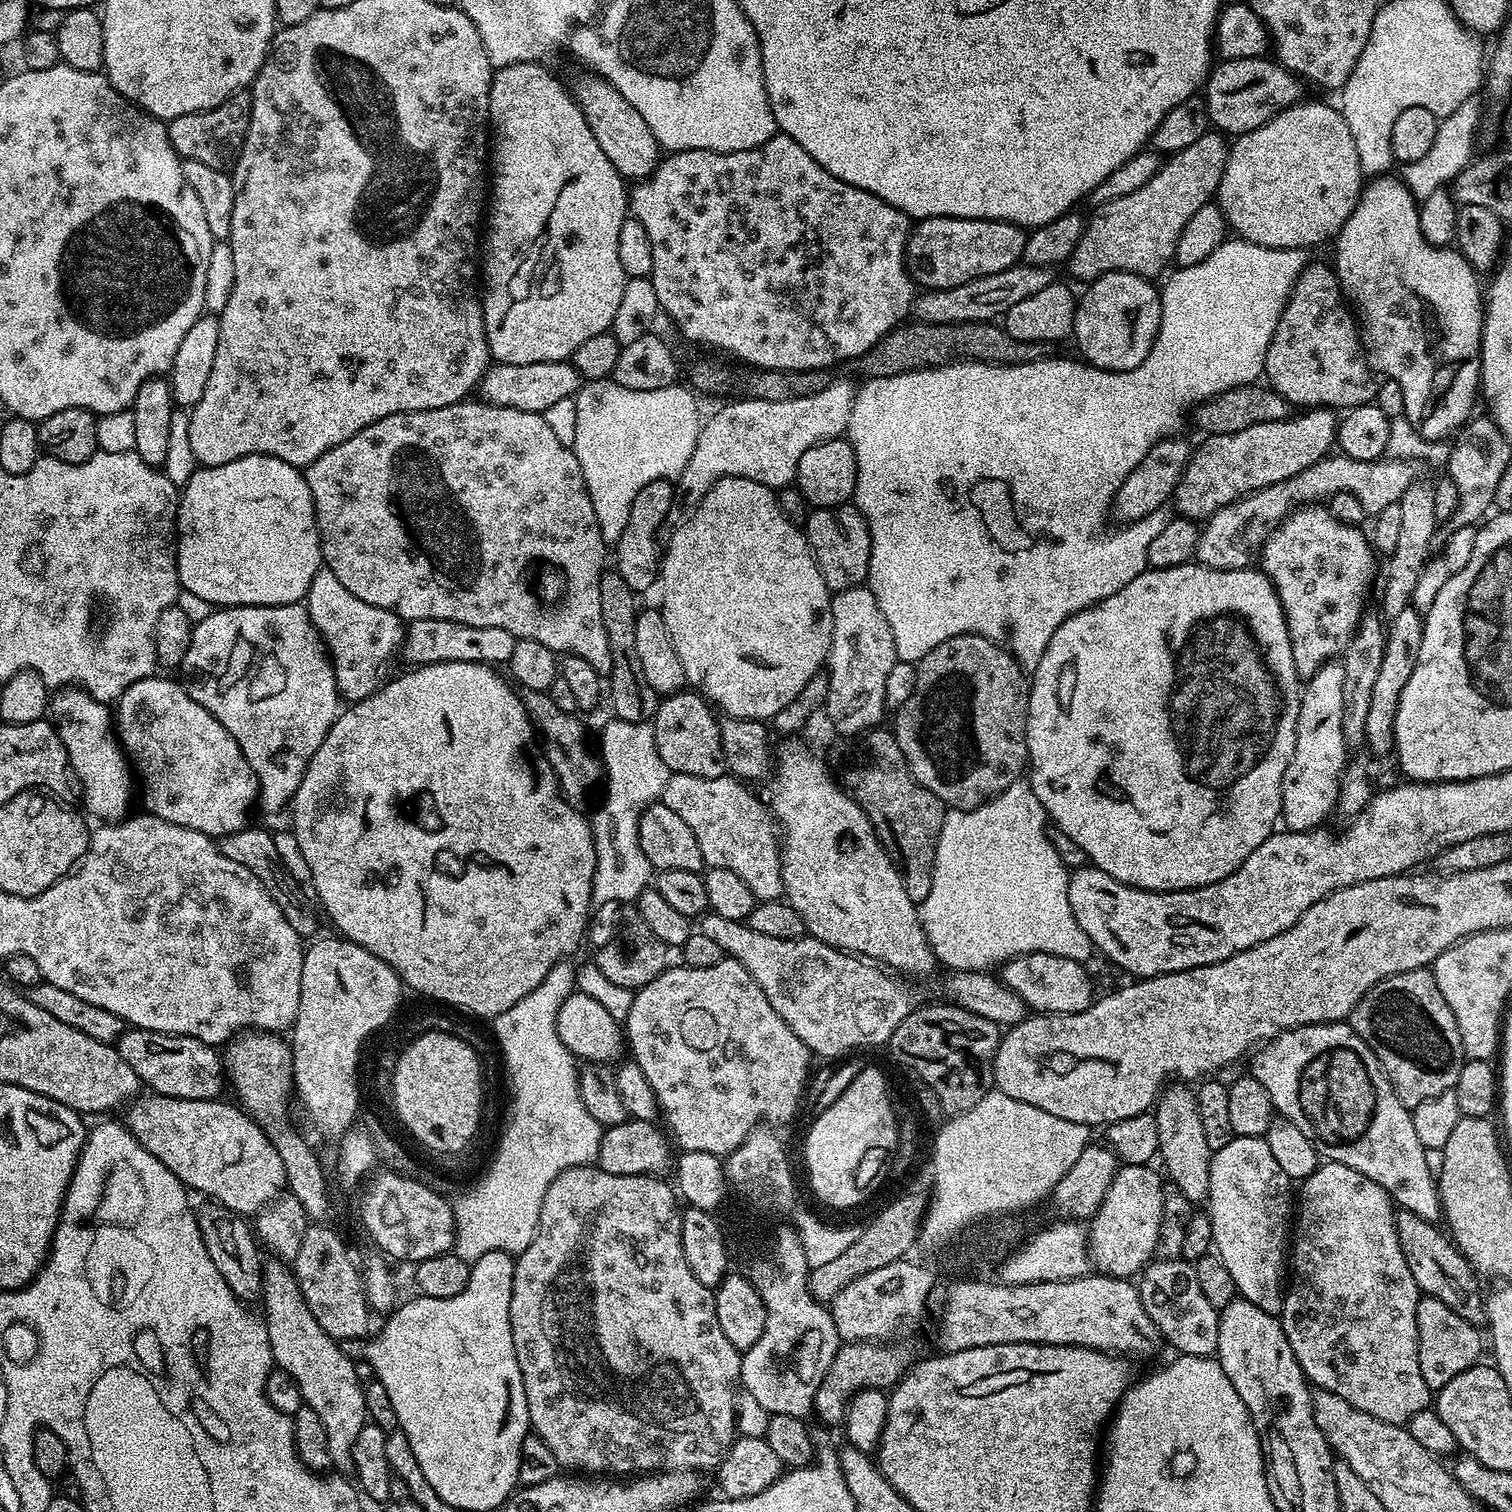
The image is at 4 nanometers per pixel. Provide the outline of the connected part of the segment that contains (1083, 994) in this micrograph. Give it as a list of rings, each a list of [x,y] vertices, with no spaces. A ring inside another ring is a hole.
[[[1031,952],[1008,960],[999,969],[998,979],[1001,984],[1017,992],[1033,1013],[1054,1016],[1078,1014],[1090,1007],[1094,999],[1092,984],[1088,981],[1088,972],[1084,968],[1087,967],[1074,958]]]

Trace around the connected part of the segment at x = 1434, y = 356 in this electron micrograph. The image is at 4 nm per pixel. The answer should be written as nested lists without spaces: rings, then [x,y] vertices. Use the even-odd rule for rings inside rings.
[[[1385,174],[1369,179],[1364,185],[1364,189],[1360,191],[1360,201],[1356,206],[1350,218],[1346,218],[1346,222],[1342,226],[1342,230],[1334,238],[1336,244],[1336,264],[1334,263],[1334,271],[1336,279],[1340,282],[1340,290],[1343,299],[1350,305],[1360,329],[1360,342],[1363,351],[1366,353],[1366,359],[1373,369],[1381,377],[1398,382],[1398,386],[1402,386],[1402,398],[1406,398],[1406,406],[1404,407],[1404,416],[1416,427],[1422,438],[1426,440],[1443,441],[1448,438],[1452,431],[1459,429],[1473,415],[1472,407],[1475,406],[1476,400],[1478,404],[1478,393],[1480,387],[1480,339],[1484,333],[1484,305],[1485,297],[1482,295],[1482,284],[1480,288],[1481,277],[1476,269],[1470,266],[1470,262],[1466,262],[1466,258],[1455,247],[1449,246],[1439,248],[1430,242],[1426,242],[1426,238],[1422,234],[1422,226],[1420,225],[1420,210],[1418,201],[1408,187],[1405,186],[1403,179],[1397,178],[1395,175]]]

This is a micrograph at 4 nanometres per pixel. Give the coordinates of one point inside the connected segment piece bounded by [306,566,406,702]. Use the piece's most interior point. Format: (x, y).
(359, 637)

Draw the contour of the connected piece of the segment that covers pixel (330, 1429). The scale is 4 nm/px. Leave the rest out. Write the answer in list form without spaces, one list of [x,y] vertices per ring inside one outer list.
[[[275,1258],[264,1260],[263,1304],[262,1319],[268,1328],[270,1350],[275,1367],[286,1370],[286,1374],[290,1374],[290,1378],[294,1378],[294,1382],[298,1382],[298,1390],[302,1390],[305,1405],[308,1405],[322,1418],[329,1446],[331,1467],[344,1474],[351,1473],[355,1469],[352,1457],[354,1442],[357,1441],[362,1426],[369,1419],[368,1400],[364,1397],[364,1388],[360,1385],[359,1374],[356,1373],[357,1365],[342,1352],[338,1341],[330,1334],[326,1334],[326,1330],[322,1330],[322,1326],[318,1326],[318,1318],[314,1318],[314,1314],[310,1314],[310,1306],[306,1306],[306,1298],[302,1298],[302,1290],[296,1281],[295,1271],[283,1260]]]

